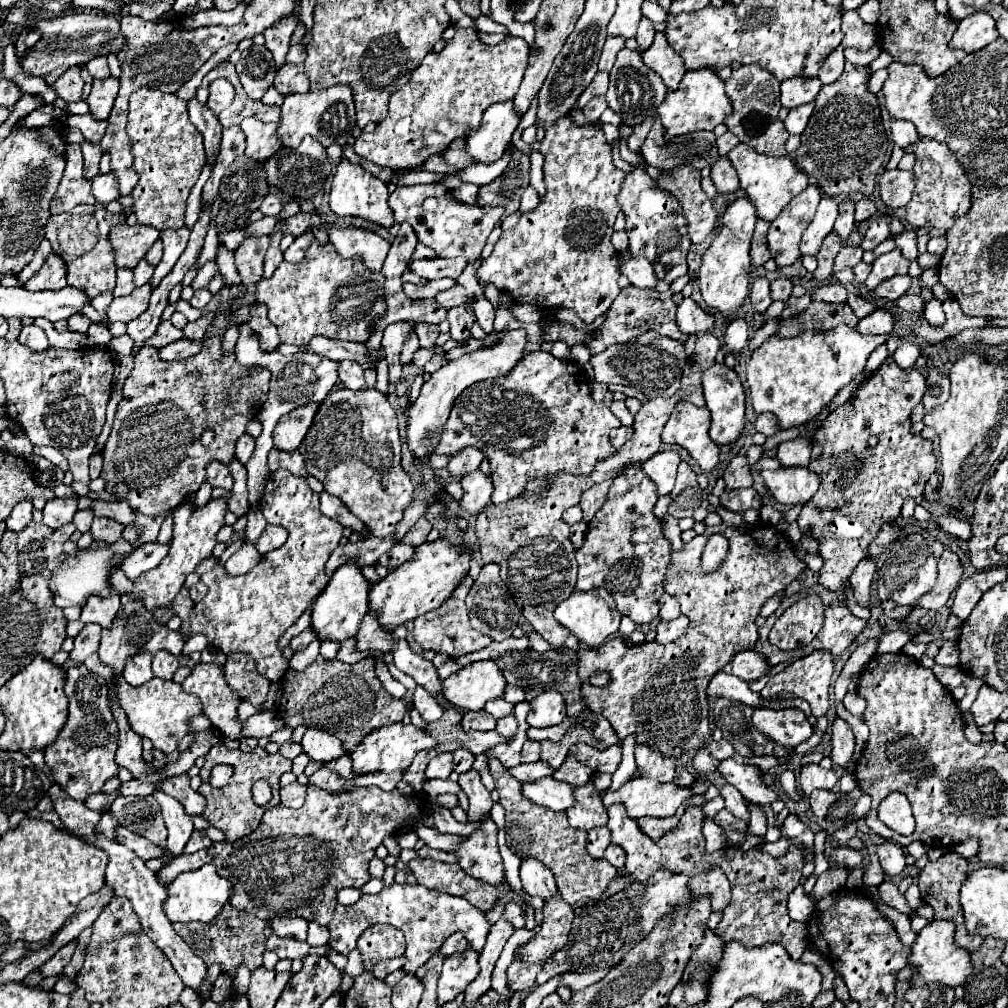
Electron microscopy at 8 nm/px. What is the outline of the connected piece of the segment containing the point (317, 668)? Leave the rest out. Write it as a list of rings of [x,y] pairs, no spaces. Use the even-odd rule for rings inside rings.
[[[317,657],[313,665],[305,671],[287,671],[281,681],[281,699],[277,705],[277,713],[285,721],[287,727],[305,725],[311,729],[323,729],[327,733],[335,733],[343,741],[347,753],[351,753],[367,733],[399,723],[407,707],[401,699],[395,699],[387,693],[381,681],[375,675],[375,665],[371,657],[361,659],[355,665],[347,665],[341,661],[325,661]]]

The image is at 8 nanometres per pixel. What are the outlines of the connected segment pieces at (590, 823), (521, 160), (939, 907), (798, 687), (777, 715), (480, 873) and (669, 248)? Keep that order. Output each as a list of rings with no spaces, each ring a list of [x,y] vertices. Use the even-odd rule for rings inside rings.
[[[593,783],[575,787],[575,805],[567,809],[567,819],[573,829],[595,829],[607,825],[607,809],[601,803],[599,791]]]
[[[513,143],[507,147],[511,161],[505,171],[489,185],[479,187],[479,205],[503,205],[505,215],[519,209],[519,199],[525,187],[529,187],[529,157]]]
[[[945,853],[937,861],[929,861],[927,867],[921,871],[921,875],[919,875],[919,891],[921,891],[923,901],[929,903],[935,909],[935,919],[943,919],[943,921],[953,921],[955,923],[955,945],[965,949],[965,951],[969,951],[969,953],[973,953],[983,943],[983,937],[969,935],[965,931],[965,925],[963,925],[959,889],[961,889],[965,879],[967,879],[967,859],[957,855],[957,853]]]
[[[819,649],[807,657],[801,657],[793,663],[789,663],[781,673],[773,675],[767,685],[763,687],[761,695],[763,697],[773,697],[773,695],[785,695],[785,693],[795,693],[797,697],[809,701],[811,711],[815,717],[821,717],[827,713],[829,709],[829,681],[833,675],[835,663],[833,663],[833,655],[827,653],[827,649]]]
[[[755,709],[751,723],[779,747],[795,747],[813,735],[813,725],[801,709]]]
[[[489,818],[467,837],[467,841],[455,853],[463,871],[467,871],[471,877],[481,877],[491,885],[503,881],[503,861],[499,855],[497,834],[497,825]]]
[[[641,157],[641,165],[631,165],[631,171],[625,175],[617,197],[621,211],[625,215],[625,233],[629,235],[629,253],[633,257],[645,257],[653,269],[657,279],[665,283],[673,283],[677,277],[687,275],[687,251],[689,251],[689,235],[687,221],[683,217],[683,209],[677,197],[659,189],[657,181],[647,175],[647,163]]]

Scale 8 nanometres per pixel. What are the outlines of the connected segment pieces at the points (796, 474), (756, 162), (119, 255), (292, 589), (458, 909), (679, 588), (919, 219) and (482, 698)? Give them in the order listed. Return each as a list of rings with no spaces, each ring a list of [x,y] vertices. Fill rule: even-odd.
[[[785,467],[779,471],[761,471],[765,487],[771,495],[783,505],[807,503],[819,489],[819,473],[809,471],[807,467]]]
[[[737,145],[735,149],[731,149],[731,153],[727,155],[727,159],[733,163],[733,167],[737,169],[739,181],[741,181],[741,189],[747,193],[747,197],[753,201],[757,215],[765,221],[773,221],[777,217],[777,213],[801,191],[807,189],[809,179],[803,171],[797,171],[795,163],[789,157],[769,157],[769,155],[761,155],[755,153],[755,149],[747,147],[747,145]]]
[[[119,223],[111,227],[109,241],[115,253],[115,267],[133,269],[157,239],[159,231],[147,225]]]
[[[279,469],[269,475],[269,481],[267,481],[263,497],[261,497],[261,511],[267,517],[267,523],[287,527],[287,531],[289,531],[287,543],[275,551],[265,553],[261,557],[261,561],[249,573],[235,575],[235,577],[225,571],[225,567],[219,563],[219,559],[215,555],[209,555],[207,559],[203,559],[197,565],[195,573],[201,577],[201,583],[207,585],[209,593],[205,595],[205,599],[195,603],[195,607],[191,609],[189,631],[187,633],[179,631],[179,633],[181,633],[183,641],[191,639],[191,635],[195,635],[195,633],[203,633],[207,637],[207,643],[225,655],[247,653],[255,661],[255,667],[261,675],[265,675],[269,681],[279,681],[285,675],[289,663],[283,659],[281,651],[277,649],[277,641],[307,611],[311,601],[327,585],[329,577],[325,571],[325,563],[327,563],[329,555],[333,553],[333,549],[339,545],[339,541],[343,537],[343,527],[335,519],[329,519],[319,511],[319,495],[309,489],[305,479],[295,477],[285,469]]]
[[[393,883],[391,887],[379,891],[377,895],[363,895],[353,905],[337,905],[333,921],[327,925],[331,933],[329,947],[333,947],[341,955],[349,955],[357,945],[357,937],[369,925],[375,923],[389,923],[399,931],[403,931],[407,939],[405,965],[403,965],[405,973],[415,973],[455,931],[461,931],[477,953],[481,953],[485,945],[485,937],[489,933],[489,923],[485,919],[485,913],[469,905],[465,899],[451,897],[447,893],[439,893],[435,889],[427,889],[421,885]]]
[[[743,521],[739,527],[731,527],[727,523],[721,523],[717,529],[707,529],[705,533],[693,537],[683,551],[673,553],[671,567],[665,577],[665,591],[669,595],[675,595],[675,599],[679,601],[681,613],[687,615],[691,621],[689,629],[685,631],[681,639],[669,645],[655,645],[655,641],[651,641],[651,643],[627,647],[627,643],[621,637],[615,637],[597,649],[579,651],[577,673],[579,673],[579,679],[583,681],[583,699],[587,701],[587,707],[593,713],[603,715],[611,723],[619,739],[635,735],[637,745],[651,745],[653,749],[659,749],[663,757],[679,759],[685,753],[691,753],[691,751],[697,753],[711,739],[709,703],[705,693],[711,677],[723,671],[733,661],[735,653],[755,647],[759,639],[755,619],[763,603],[775,593],[779,593],[781,587],[787,587],[805,569],[807,565],[795,555],[793,543],[787,539],[785,533],[781,533],[773,525],[749,527],[749,523]],[[711,533],[723,533],[729,539],[729,555],[717,571],[709,575],[699,575],[697,565],[699,565],[701,549]],[[593,671],[607,671],[611,677],[609,685],[605,687],[591,685],[589,677]]]
[[[921,137],[917,145],[909,147],[909,151],[915,153],[917,161],[913,167],[915,191],[907,203],[907,223],[913,229],[951,229],[951,225],[955,225],[955,221],[965,217],[971,209],[971,183],[967,181],[963,169],[947,145]]]
[[[475,661],[443,681],[443,695],[455,707],[479,711],[489,699],[503,697],[505,677],[495,661]]]

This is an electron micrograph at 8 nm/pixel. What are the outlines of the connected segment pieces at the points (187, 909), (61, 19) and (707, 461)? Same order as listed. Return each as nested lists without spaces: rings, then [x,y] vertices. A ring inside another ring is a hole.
[[[209,863],[197,871],[179,873],[179,877],[175,877],[167,885],[167,901],[163,903],[163,911],[173,923],[189,923],[189,921],[209,923],[211,919],[217,917],[221,907],[227,903],[229,893],[231,893],[231,883],[225,877],[217,875],[215,865]]]
[[[75,11],[75,13],[61,13],[51,19],[41,19],[33,25],[33,29],[39,29],[43,37],[39,39],[39,45],[35,49],[27,49],[27,53],[21,57],[21,69],[23,73],[31,77],[45,79],[49,73],[53,73],[59,67],[71,67],[79,63],[87,63],[97,55],[107,55],[109,51],[117,53],[123,45],[123,35],[119,31],[119,19],[113,15],[97,13],[97,11]]]
[[[681,401],[663,429],[663,443],[685,447],[699,467],[709,473],[719,463],[719,447],[709,437],[709,409]]]

